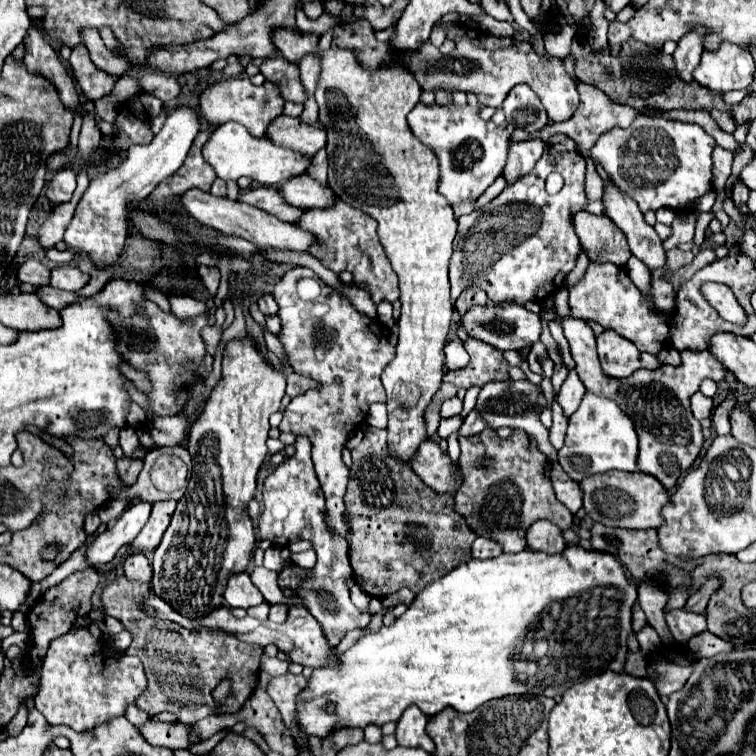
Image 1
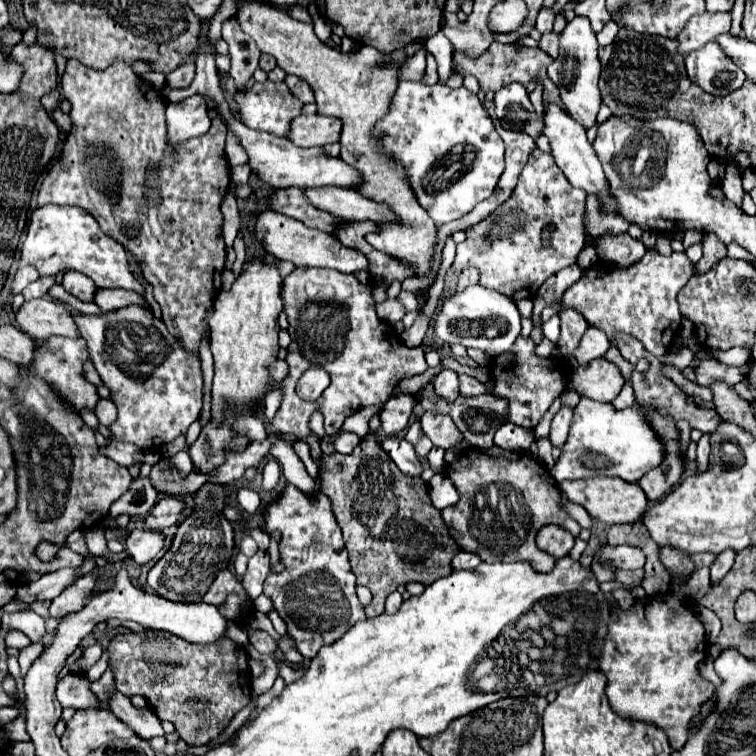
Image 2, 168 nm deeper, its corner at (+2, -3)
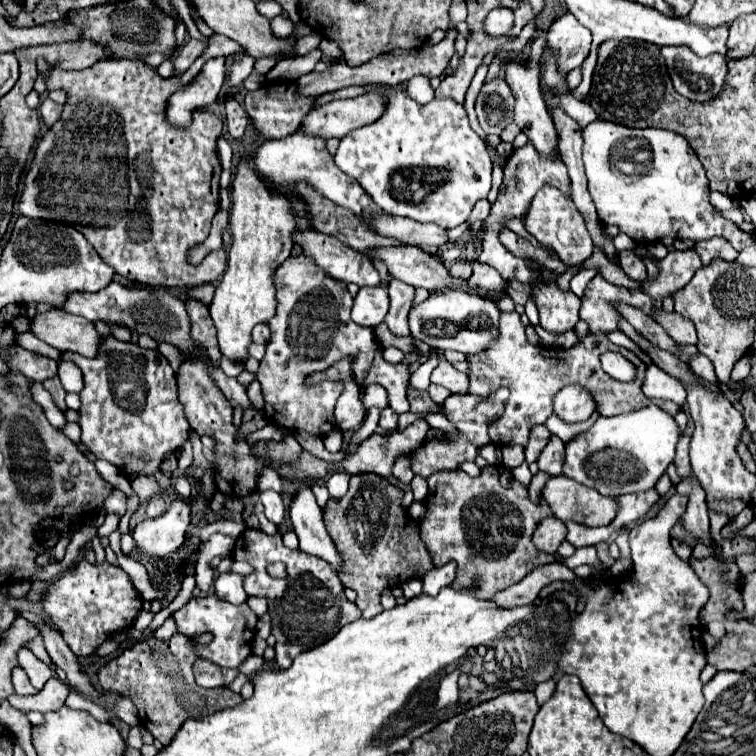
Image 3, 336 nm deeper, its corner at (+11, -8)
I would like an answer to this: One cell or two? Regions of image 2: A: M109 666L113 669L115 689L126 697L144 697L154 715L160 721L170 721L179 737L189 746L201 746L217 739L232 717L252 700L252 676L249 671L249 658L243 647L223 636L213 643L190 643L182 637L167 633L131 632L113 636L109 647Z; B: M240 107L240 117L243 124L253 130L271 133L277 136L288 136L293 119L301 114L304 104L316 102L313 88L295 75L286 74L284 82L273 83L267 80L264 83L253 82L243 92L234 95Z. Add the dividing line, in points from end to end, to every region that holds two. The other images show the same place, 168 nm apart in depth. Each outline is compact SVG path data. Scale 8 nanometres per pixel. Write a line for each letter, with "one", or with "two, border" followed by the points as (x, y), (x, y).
A: one
B: two, border (284, 82), (293, 93), (303, 104)

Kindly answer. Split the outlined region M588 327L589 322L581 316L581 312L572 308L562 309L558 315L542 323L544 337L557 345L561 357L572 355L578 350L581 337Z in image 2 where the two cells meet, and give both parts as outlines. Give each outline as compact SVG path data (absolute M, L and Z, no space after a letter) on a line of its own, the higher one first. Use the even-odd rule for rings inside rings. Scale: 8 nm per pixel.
M572 308L559 311L560 336L557 351L561 357L572 355L578 350L583 333L590 327L589 322L581 316L581 312Z
M553 315L549 321L542 323L542 329L544 337L557 345L560 336L560 318L558 318L558 315Z

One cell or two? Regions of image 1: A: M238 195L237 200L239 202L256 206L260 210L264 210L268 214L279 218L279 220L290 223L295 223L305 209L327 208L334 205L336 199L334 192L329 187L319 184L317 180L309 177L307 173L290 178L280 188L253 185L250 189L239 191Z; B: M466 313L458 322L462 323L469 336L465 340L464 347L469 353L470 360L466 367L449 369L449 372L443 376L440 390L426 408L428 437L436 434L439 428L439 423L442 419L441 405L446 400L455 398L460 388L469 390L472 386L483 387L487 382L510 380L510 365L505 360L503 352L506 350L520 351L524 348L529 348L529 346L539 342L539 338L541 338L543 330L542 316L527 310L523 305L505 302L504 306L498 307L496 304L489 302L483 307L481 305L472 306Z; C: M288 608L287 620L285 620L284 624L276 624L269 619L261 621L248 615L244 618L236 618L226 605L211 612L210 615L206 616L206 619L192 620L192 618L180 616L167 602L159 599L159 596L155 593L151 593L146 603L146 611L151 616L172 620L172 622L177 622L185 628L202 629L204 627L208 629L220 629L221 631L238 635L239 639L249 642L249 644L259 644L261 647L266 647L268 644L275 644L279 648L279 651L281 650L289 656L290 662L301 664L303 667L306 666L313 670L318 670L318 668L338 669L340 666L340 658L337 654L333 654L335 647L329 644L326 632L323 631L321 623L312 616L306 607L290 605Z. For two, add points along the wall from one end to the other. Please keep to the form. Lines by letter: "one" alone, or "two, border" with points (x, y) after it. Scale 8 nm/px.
A: two, border (279, 188), (278, 192), (289, 204), (300, 207), (303, 210)
B: two, border (469, 337), (482, 339), (494, 345), (502, 352)
C: one

